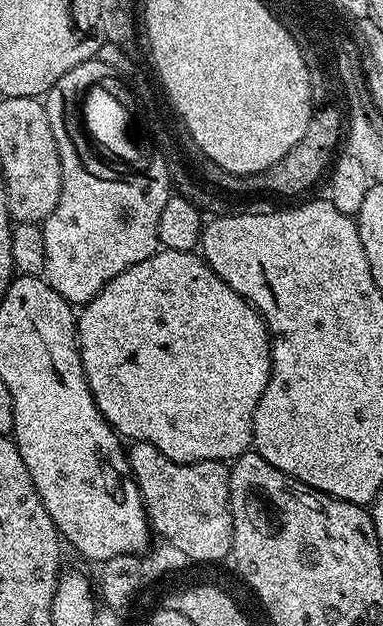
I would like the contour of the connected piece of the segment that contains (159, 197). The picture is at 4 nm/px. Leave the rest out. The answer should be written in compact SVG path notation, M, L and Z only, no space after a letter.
M90 62L76 64L52 89L44 95L44 105L48 112L48 120L52 124L52 136L56 136L56 148L62 161L62 187L60 200L54 211L41 223L44 232L44 252L46 253L45 280L64 300L71 304L85 304L92 301L98 293L120 272L132 268L132 264L140 264L140 260L148 260L160 249L158 229L160 228L160 212L164 212L164 204L172 197L170 167L166 158L154 156L149 161L154 170L130 170L129 157L110 154L102 146L93 143L93 137L84 130L82 123L83 91L92 87L90 80Z

